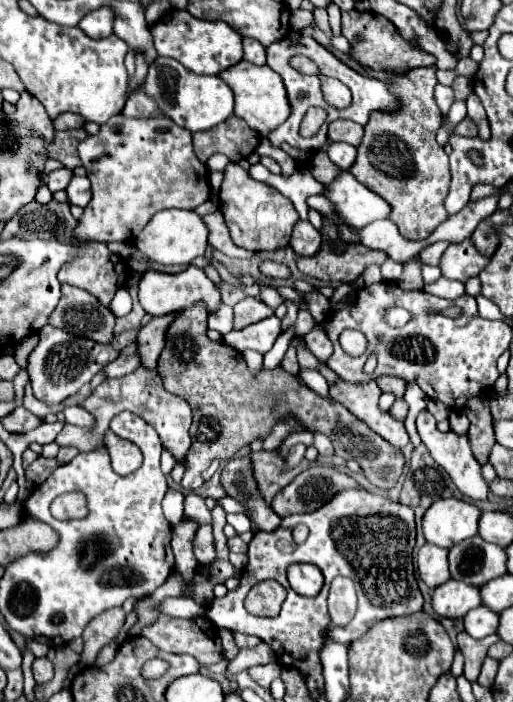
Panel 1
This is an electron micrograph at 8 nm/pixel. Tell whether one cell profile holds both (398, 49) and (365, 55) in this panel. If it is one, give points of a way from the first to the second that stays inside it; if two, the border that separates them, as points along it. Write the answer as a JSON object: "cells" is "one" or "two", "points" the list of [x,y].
{"cells":"one","points":[[388,62]]}

